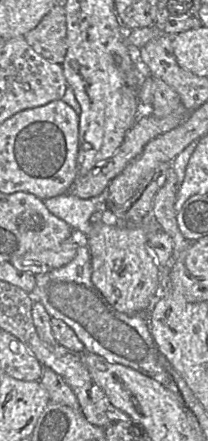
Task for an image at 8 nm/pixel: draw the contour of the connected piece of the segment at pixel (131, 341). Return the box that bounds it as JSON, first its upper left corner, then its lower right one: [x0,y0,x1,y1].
[31,246,168,389]

